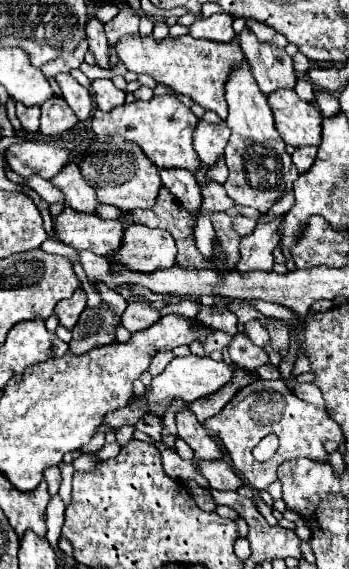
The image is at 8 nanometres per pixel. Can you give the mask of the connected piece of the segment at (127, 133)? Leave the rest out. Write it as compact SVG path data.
M174 94L154 96L148 102L136 100L132 104L122 104L112 112L96 110L92 116L92 132L96 136L120 134L126 140L136 142L158 168L188 168L192 172L200 166L200 158L192 148L192 132L196 124L198 118Z

